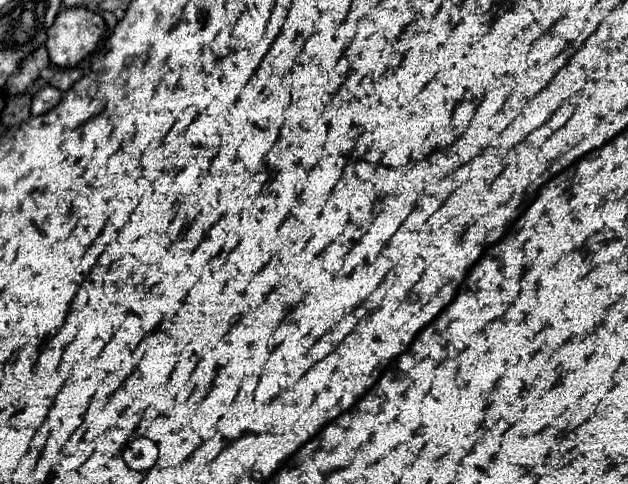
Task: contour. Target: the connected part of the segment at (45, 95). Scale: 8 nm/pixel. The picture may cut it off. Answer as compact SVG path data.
M45 86L41 88L31 102L31 116L41 116L45 112L49 112L49 108L53 108L59 100L61 100L61 90L53 88L53 86Z

